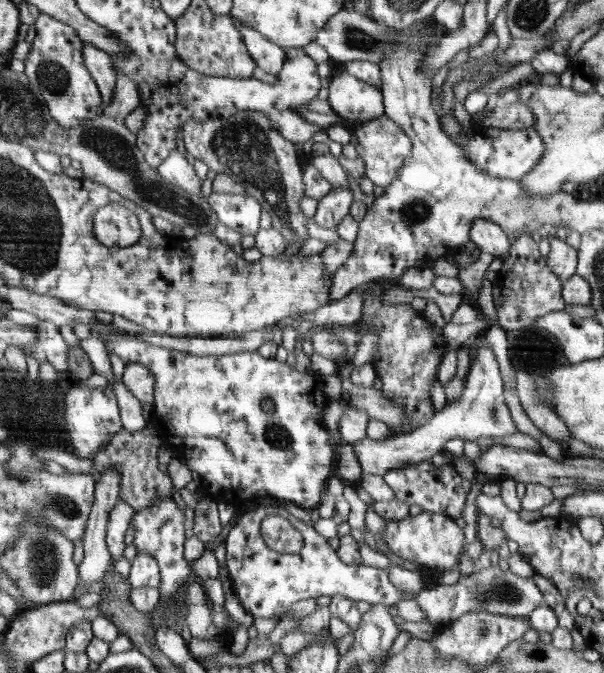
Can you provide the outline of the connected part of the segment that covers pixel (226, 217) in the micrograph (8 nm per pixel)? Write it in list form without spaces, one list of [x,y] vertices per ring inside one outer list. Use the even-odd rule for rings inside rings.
[[[212,193],[207,202],[216,212],[218,220],[242,236],[255,236],[259,231],[262,206],[250,194]]]

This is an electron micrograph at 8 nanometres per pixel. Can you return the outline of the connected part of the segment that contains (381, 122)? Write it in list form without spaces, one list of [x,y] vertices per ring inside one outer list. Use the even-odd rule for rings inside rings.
[[[385,115],[352,129],[358,139],[356,151],[365,165],[365,175],[375,186],[389,186],[402,170],[408,158],[411,158],[415,144],[400,125]]]

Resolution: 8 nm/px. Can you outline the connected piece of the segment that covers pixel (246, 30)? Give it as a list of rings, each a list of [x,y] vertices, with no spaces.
[[[234,22],[250,52],[250,57],[256,62],[258,68],[272,75],[278,75],[283,71],[288,57],[288,48],[281,48],[274,41],[268,41],[263,33],[246,24]]]

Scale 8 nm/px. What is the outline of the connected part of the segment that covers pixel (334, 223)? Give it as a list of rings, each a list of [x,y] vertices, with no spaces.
[[[333,187],[332,191],[318,202],[314,219],[320,226],[335,231],[342,218],[349,214],[353,202],[350,188]]]

